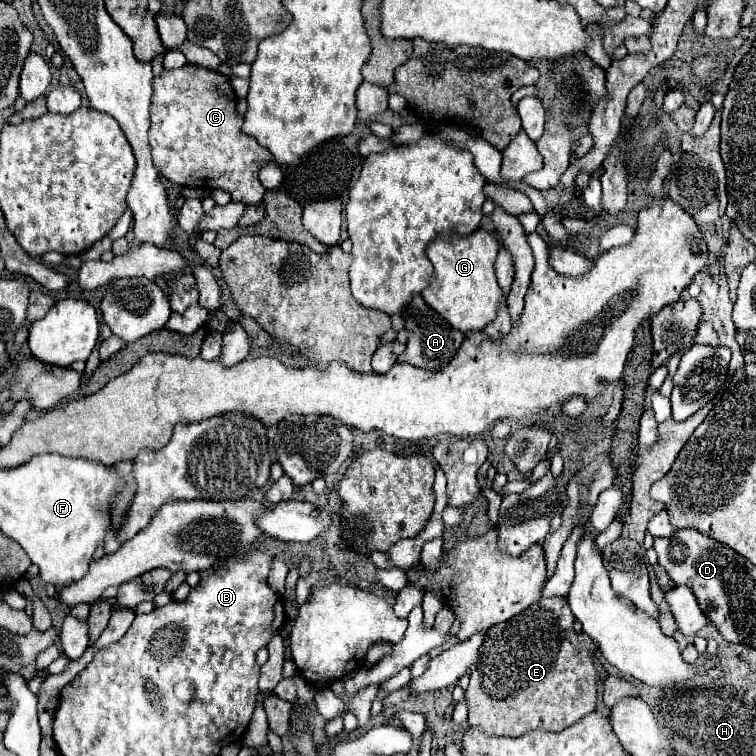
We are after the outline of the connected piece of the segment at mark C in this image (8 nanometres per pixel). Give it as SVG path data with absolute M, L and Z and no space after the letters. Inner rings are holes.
M187 63L181 69L163 69L161 75L153 77L153 103L151 103L149 143L151 143L151 149L153 149L153 165L155 165L157 173L159 173L159 177L163 177L163 179L167 179L171 183L177 183L181 187L191 187L191 189L203 189L203 187L205 187L205 191L221 189L221 191L227 191L231 195L231 199L237 201L237 203L245 203L245 205L257 205L257 203L261 203L263 195L265 195L265 189L263 189L263 185L259 181L259 171L261 171L261 167L265 167L265 163L275 163L275 161L269 155L269 151L265 151L263 147L259 147L253 137L249 137L249 135L243 133L241 125L243 125L243 117L237 115L237 97L235 97L235 91L231 87L231 81L223 73L209 71L209 69L203 69L199 65Z

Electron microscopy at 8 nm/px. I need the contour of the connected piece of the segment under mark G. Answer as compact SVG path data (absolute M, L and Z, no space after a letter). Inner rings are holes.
M477 229L465 237L441 237L431 241L427 247L427 257L433 263L433 277L421 295L431 309L435 309L461 333L481 331L481 327L489 325L489 321L497 315L497 303L501 301L501 289L493 273L497 251L497 239L483 229Z

